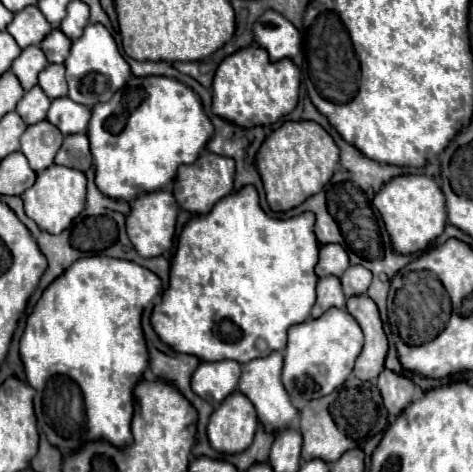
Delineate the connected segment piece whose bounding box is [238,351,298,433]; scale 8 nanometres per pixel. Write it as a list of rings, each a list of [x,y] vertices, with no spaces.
[[[274,351],[274,353],[270,353],[268,357],[260,357],[260,359],[254,359],[254,361],[250,361],[250,363],[244,363],[244,365],[242,365],[240,385],[238,385],[240,393],[244,393],[244,395],[252,401],[260,425],[262,425],[266,431],[270,431],[270,433],[278,433],[278,431],[290,427],[290,425],[296,421],[296,417],[298,417],[298,409],[294,407],[288,391],[284,389],[284,385],[282,385],[282,381],[280,381],[282,361],[284,361],[284,359],[282,359],[282,353]]]

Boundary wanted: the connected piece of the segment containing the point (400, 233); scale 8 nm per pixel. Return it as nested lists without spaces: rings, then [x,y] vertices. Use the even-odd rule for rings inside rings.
[[[426,175],[394,177],[390,183],[386,183],[386,187],[382,187],[382,191],[378,191],[372,203],[382,215],[394,251],[400,255],[410,255],[426,249],[444,231],[446,225],[444,195],[432,177]]]

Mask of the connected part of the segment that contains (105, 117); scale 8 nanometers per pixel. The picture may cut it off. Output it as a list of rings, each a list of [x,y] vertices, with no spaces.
[[[132,77],[126,87],[114,95],[112,101],[98,103],[92,109],[88,141],[94,157],[96,187],[102,191],[102,195],[128,203],[144,193],[160,191],[176,179],[180,165],[190,165],[198,159],[200,151],[206,147],[212,135],[214,127],[202,109],[200,97],[190,87],[170,77]]]

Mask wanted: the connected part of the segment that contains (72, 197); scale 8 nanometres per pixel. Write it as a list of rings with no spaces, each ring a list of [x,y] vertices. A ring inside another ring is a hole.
[[[50,165],[46,171],[38,173],[34,187],[30,187],[22,195],[22,201],[24,201],[26,215],[30,219],[34,219],[42,231],[54,233],[54,235],[62,233],[74,221],[74,217],[78,217],[78,213],[84,207],[86,177],[82,171],[74,171],[74,169],[62,167],[62,165]]]

